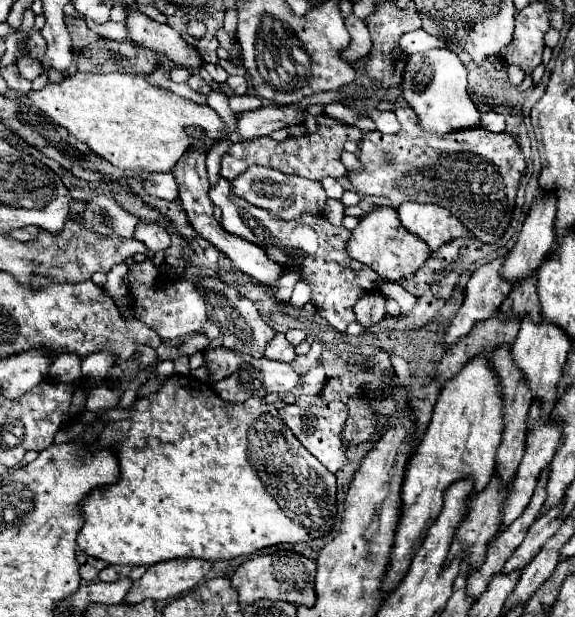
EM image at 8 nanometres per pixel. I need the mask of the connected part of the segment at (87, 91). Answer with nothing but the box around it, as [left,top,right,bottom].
[24,71,228,171]

